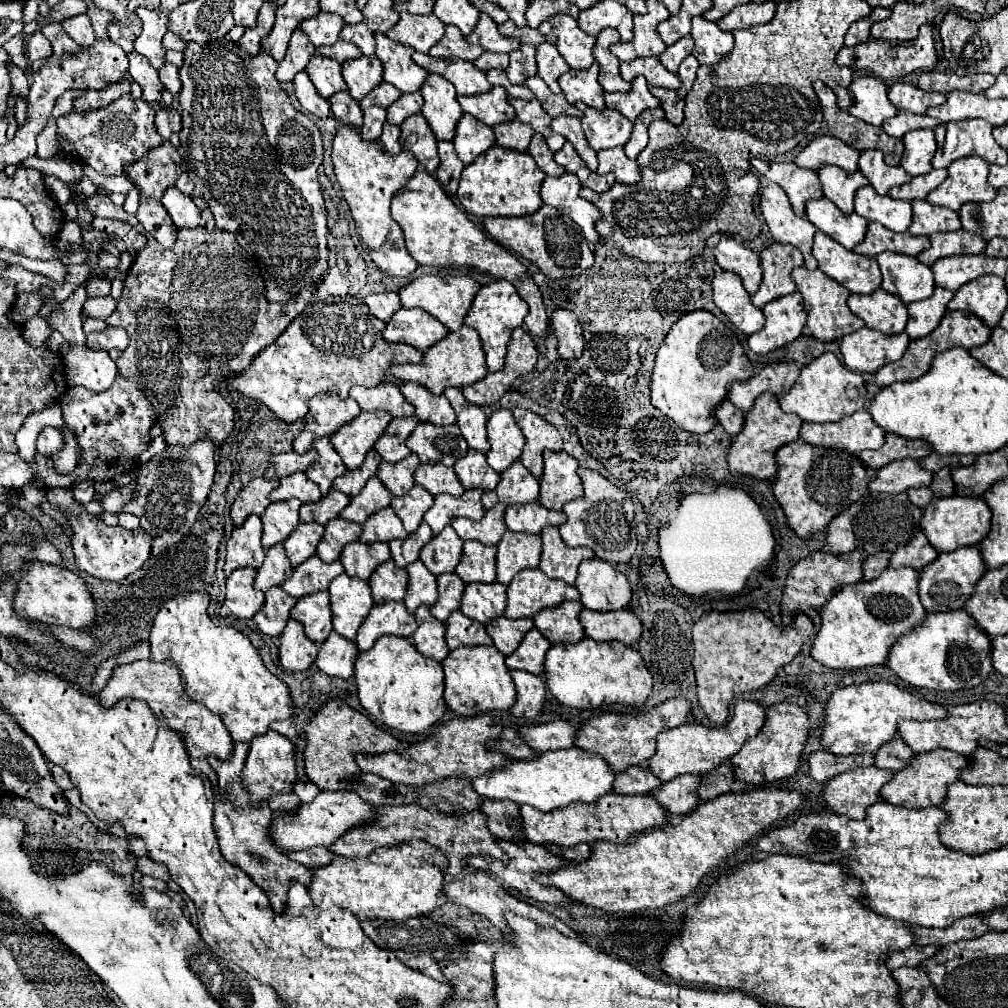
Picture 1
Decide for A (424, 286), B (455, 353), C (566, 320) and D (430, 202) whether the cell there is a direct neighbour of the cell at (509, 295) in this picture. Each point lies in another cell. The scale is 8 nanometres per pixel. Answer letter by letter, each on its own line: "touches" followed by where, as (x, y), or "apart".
A: touches (471, 305)
B: touches (480, 343)
C: apart
D: touches (517, 294)

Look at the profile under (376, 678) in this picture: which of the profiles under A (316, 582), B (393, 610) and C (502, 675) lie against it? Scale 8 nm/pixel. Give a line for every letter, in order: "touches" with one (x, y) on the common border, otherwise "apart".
A: apart
B: touches (382, 636)
C: touches (444, 685)

